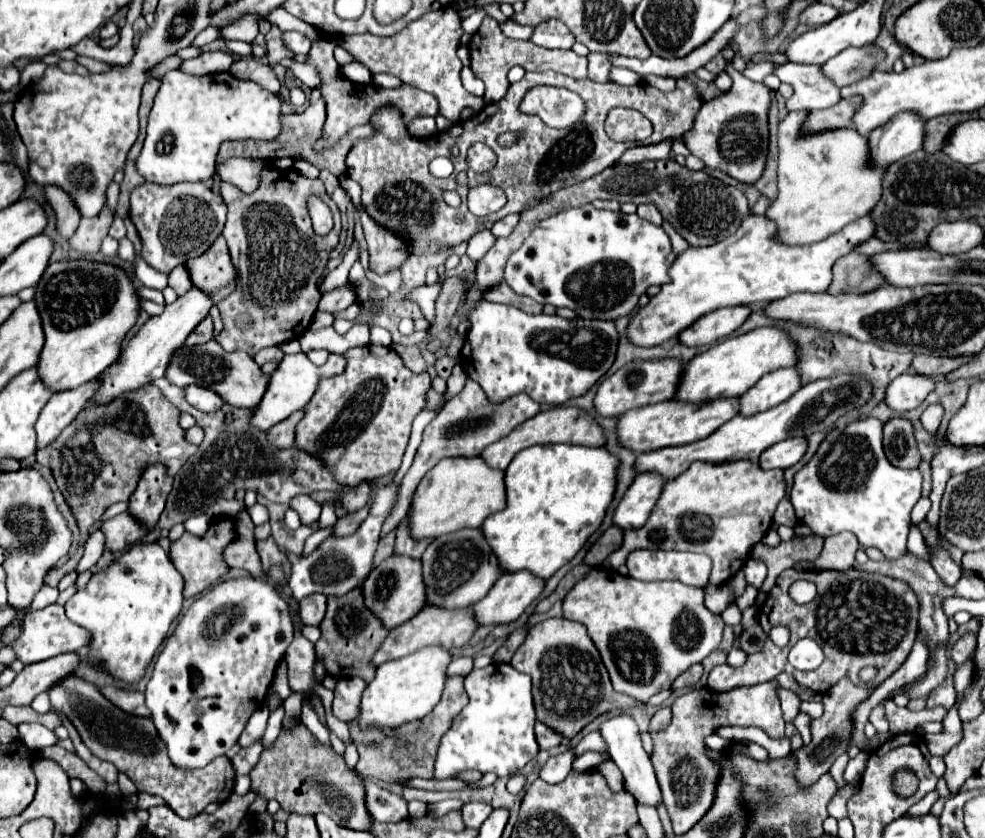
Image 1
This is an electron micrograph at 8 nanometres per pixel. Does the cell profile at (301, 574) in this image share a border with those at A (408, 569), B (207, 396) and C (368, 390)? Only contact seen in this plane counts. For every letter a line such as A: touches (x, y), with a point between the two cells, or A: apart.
A: touches (367, 577)
B: apart
C: touches (409, 437)

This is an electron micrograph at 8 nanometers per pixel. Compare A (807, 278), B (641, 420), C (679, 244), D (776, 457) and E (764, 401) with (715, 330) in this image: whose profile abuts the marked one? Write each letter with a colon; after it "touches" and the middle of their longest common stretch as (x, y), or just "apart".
A: touches (711, 312)
B: apart
C: apart
D: apart
E: apart

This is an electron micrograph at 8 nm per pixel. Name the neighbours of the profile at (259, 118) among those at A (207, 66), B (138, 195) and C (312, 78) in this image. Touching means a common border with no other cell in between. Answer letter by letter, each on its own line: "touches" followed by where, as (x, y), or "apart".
A: touches (202, 74)
B: touches (173, 184)
C: apart

